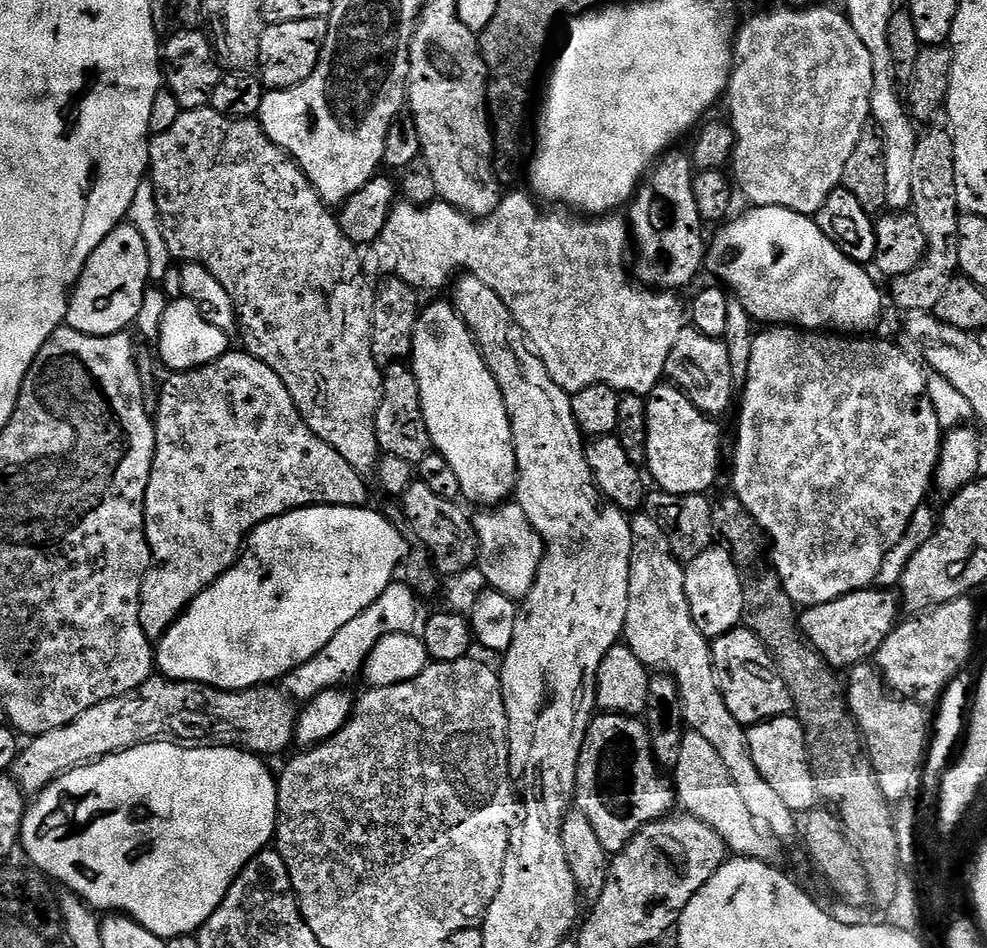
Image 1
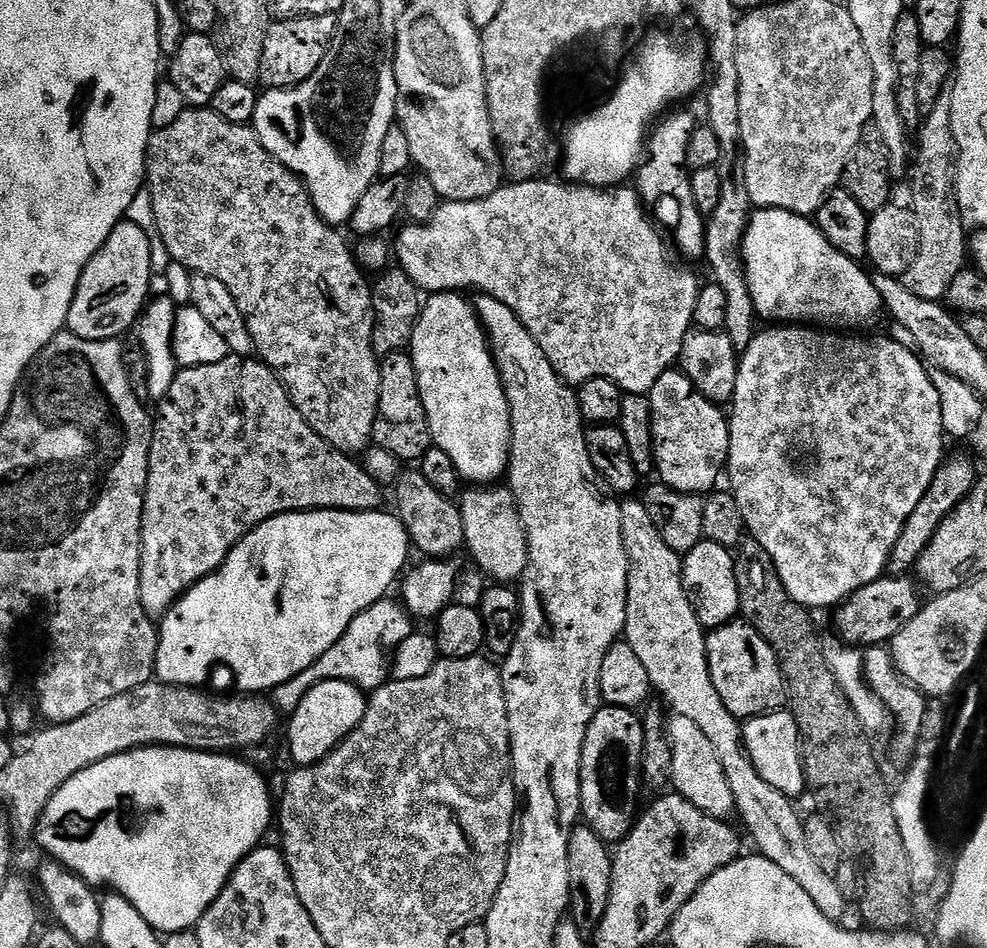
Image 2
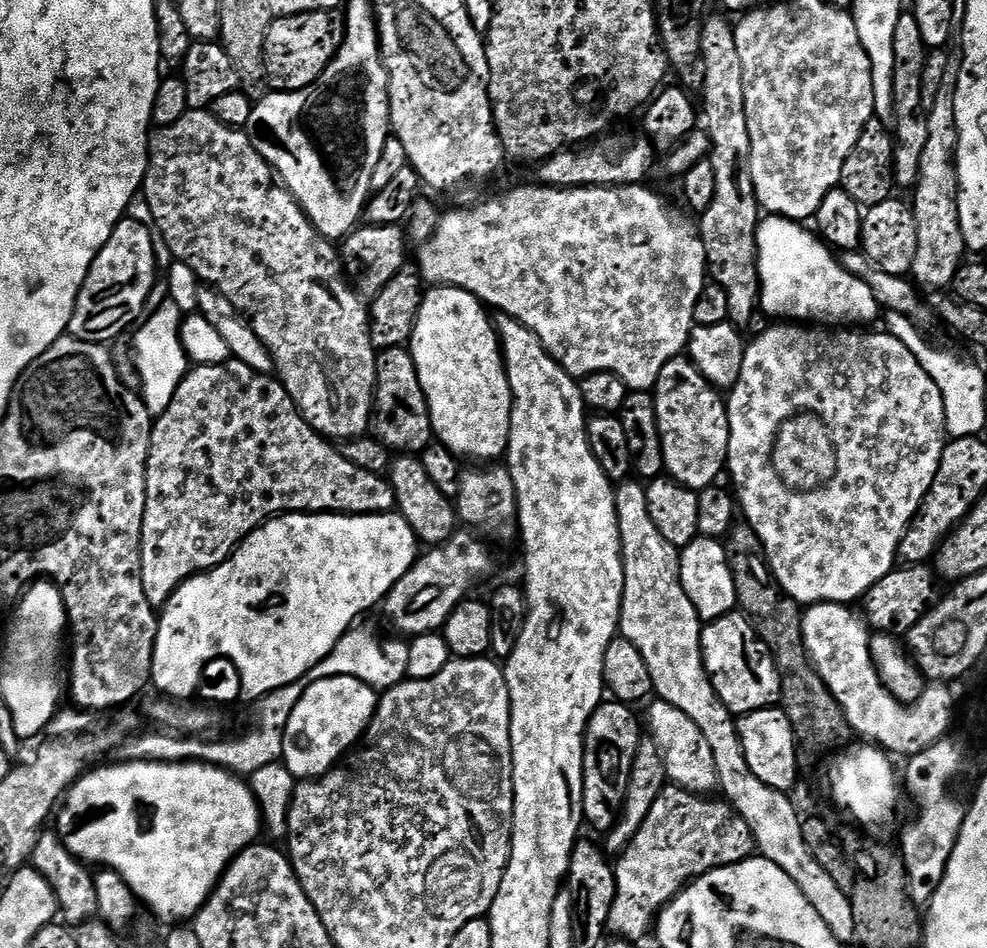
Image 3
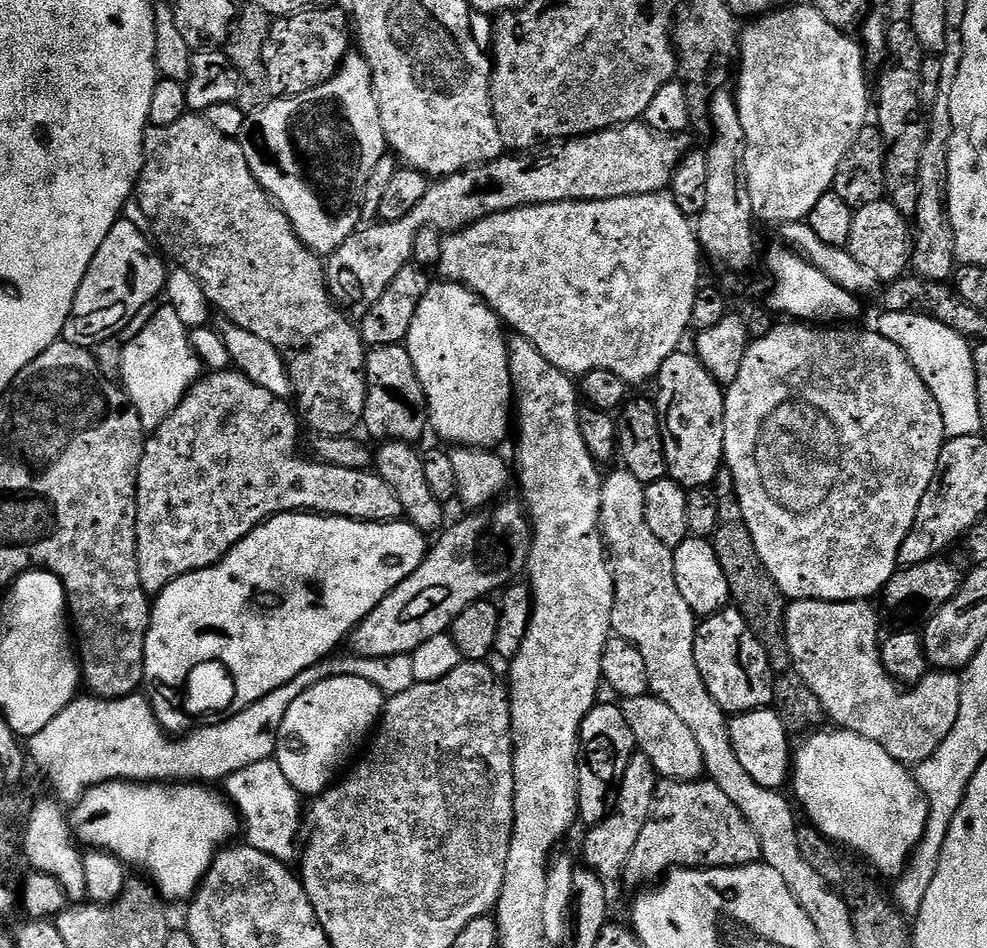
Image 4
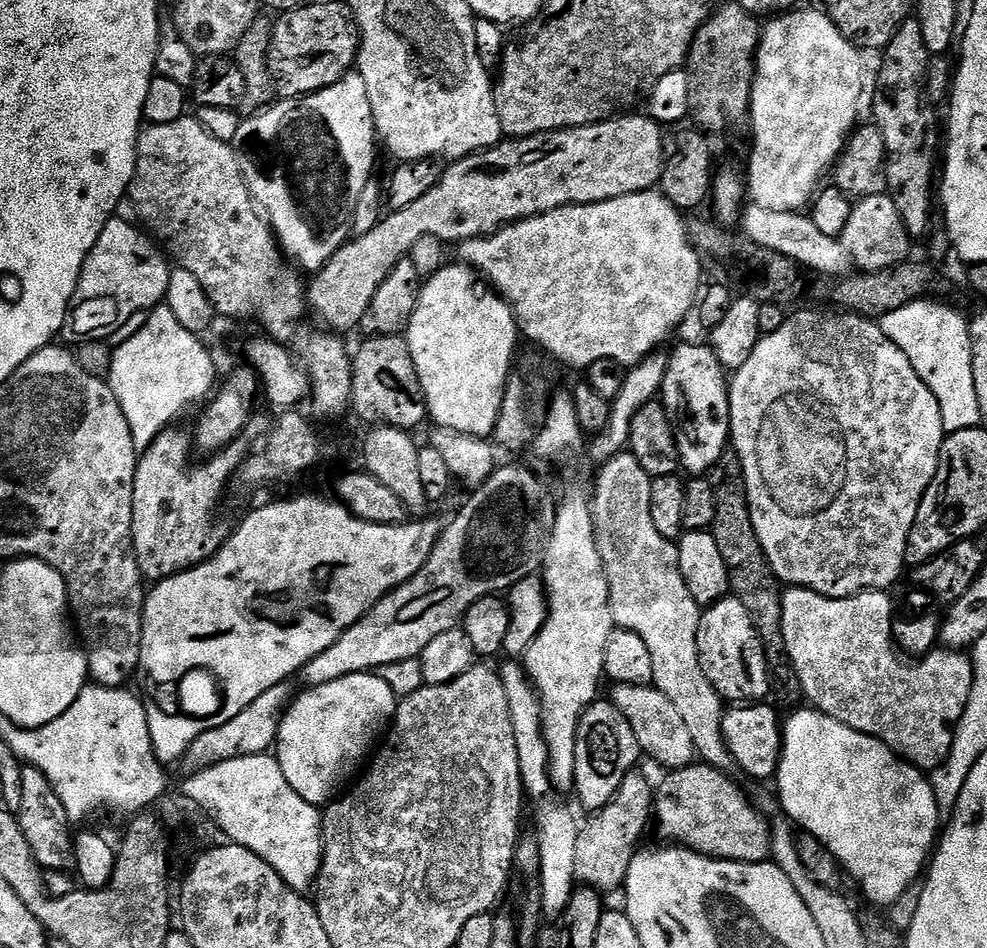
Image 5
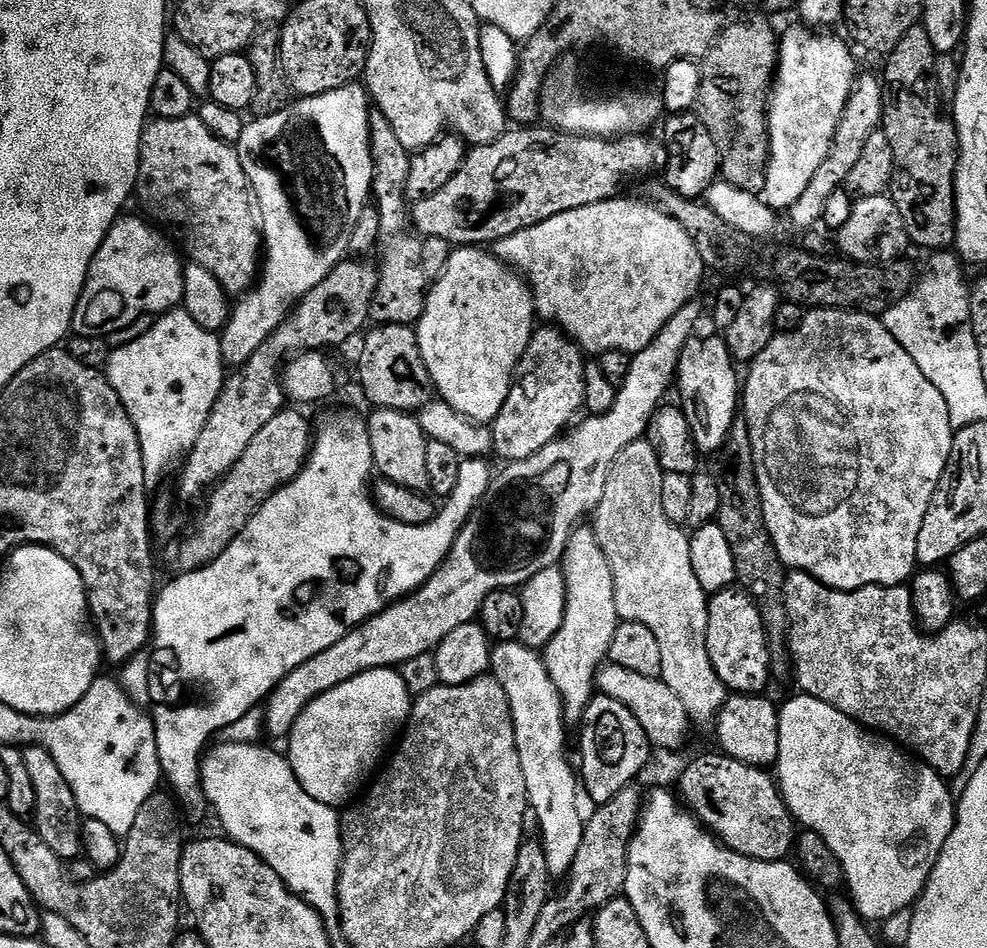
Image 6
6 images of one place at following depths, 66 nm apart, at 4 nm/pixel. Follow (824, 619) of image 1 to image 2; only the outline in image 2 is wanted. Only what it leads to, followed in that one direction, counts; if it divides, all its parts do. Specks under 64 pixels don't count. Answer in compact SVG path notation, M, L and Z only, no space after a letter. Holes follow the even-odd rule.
M879 576L835 609L836 632L840 635L837 637L849 646L861 649L872 648L875 644L887 645L896 637L898 630L902 630L902 626L920 612L922 599L919 591L917 581L908 576Z

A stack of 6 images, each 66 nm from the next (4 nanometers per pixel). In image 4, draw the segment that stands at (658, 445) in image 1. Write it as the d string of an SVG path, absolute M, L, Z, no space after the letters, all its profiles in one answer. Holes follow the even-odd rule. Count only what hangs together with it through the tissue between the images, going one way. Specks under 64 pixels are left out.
M677 350L662 362L660 373L654 384L661 388L659 407L662 409L662 427L665 434L664 453L668 459L668 476L683 484L685 489L702 488L713 483L724 464L724 443L726 442L726 422L724 421L725 389L713 376L707 364L695 351Z

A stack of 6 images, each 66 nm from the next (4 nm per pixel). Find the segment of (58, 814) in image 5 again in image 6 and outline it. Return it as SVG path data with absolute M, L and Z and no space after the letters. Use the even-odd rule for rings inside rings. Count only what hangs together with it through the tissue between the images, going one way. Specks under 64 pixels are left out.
M28 746L23 749L26 771L30 773L30 782L34 782L34 827L36 833L58 854L58 858L65 862L81 859L84 851L84 839L80 833L82 817L78 802L74 802L74 790L70 790L70 782L62 778L62 770L58 770L58 762L45 748Z

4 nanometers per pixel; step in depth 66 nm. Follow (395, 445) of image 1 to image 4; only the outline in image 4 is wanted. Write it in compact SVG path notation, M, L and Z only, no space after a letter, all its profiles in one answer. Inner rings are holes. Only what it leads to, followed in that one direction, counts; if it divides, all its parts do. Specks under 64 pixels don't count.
M395 344L394 346L371 349L364 361L364 374L368 381L368 393L366 394L366 406L362 421L363 431L368 431L376 439L376 442L402 440L406 444L415 445L416 440L423 438L424 431L426 433L429 431L430 421L428 418L428 399L407 347L404 344Z

